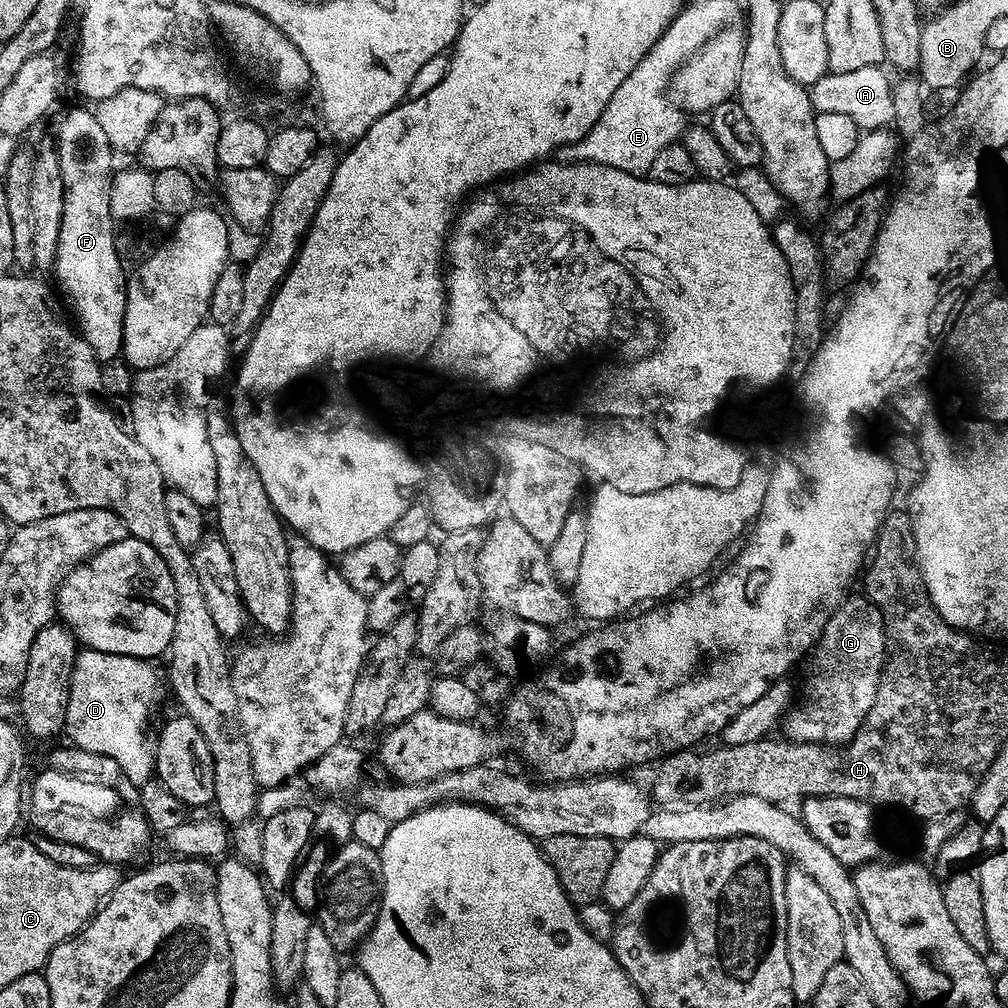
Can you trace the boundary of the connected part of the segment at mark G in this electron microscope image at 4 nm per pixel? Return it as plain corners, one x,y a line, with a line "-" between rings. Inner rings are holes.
849,595
826,622
824,633
807,657
804,685
798,688
794,703
784,713
783,735
803,744
843,746
852,739
874,706
880,670
886,659
884,619
867,596

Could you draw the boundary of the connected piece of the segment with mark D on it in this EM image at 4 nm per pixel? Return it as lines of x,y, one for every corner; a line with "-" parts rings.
85,647
77,651
76,660
72,664
70,698
66,706
63,735
72,739
69,740
71,747
102,754
106,758
114,758
122,774
126,774
126,778
130,778
130,782
137,786
145,784
154,776
154,752
150,747
150,736
148,740
148,715
160,700
162,672
152,664
155,663
151,659
142,656
106,654

